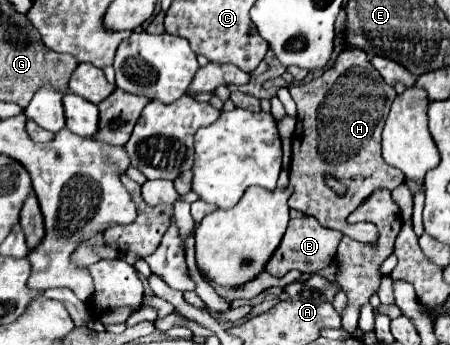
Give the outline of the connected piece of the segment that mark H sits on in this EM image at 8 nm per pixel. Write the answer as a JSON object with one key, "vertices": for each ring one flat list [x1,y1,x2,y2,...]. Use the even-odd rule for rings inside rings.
{"vertices":[[344,46,334,66,324,70,322,76,310,82,292,84,288,90,298,106,298,122,292,136,290,180,294,194,290,198,290,208,314,216,324,228,340,230,358,242,377,240,378,230,374,224,350,225,346,218,376,190,394,190,404,182,404,174,388,166,380,154,380,134,390,104,396,98,396,90,380,78,368,56,364,56,364,50,352,46],[328,172,346,182,346,196,336,196,324,186,324,174]]}

